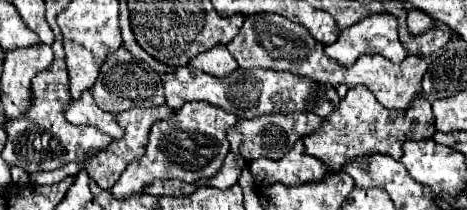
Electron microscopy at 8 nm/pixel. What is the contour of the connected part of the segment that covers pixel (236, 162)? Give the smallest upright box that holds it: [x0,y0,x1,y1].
[206,152,246,190]

